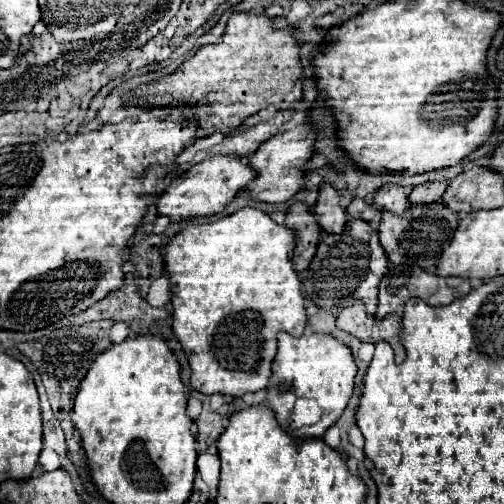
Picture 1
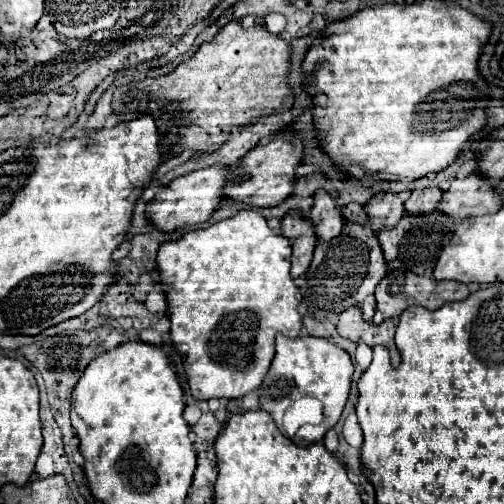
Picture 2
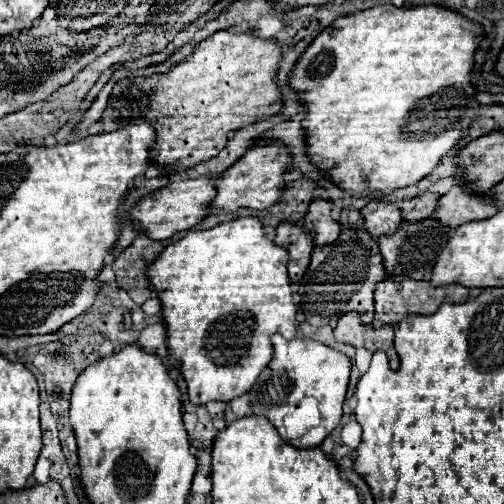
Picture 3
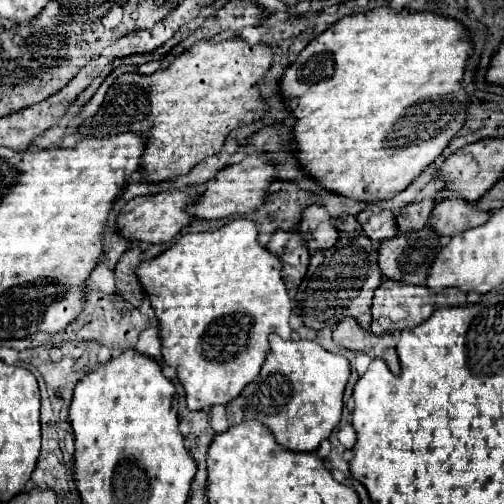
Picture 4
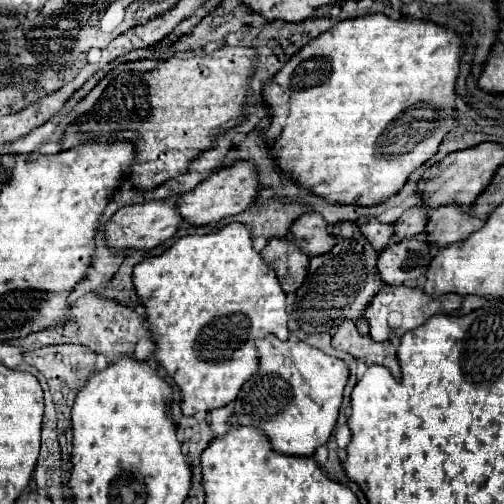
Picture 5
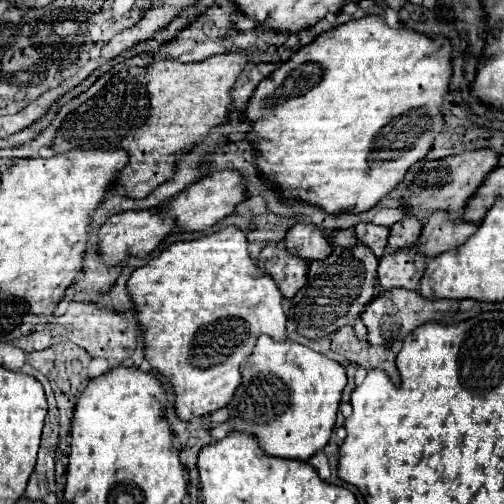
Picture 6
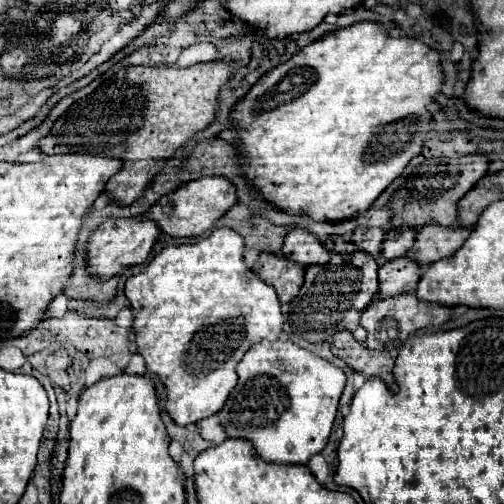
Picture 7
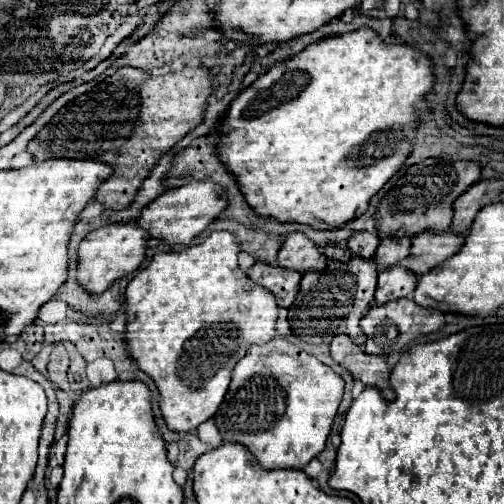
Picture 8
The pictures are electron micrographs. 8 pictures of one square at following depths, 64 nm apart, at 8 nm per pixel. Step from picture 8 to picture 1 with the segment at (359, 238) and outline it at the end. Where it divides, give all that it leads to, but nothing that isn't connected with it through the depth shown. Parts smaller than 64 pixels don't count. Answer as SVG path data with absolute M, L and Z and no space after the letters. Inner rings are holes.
M388 184L384 188L380 188L374 196L372 206L380 212L392 212L392 214L400 214L408 208L408 188L402 186L394 186Z

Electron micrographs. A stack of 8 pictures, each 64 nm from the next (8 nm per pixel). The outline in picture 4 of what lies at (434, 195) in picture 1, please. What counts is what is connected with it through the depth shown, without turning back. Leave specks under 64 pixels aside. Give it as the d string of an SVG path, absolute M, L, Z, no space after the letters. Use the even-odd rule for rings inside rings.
M422 200L418 204L408 204L400 210L400 214L396 216L396 224L400 228L400 232L412 232L412 230L420 230L426 226L430 212L434 208L434 200Z

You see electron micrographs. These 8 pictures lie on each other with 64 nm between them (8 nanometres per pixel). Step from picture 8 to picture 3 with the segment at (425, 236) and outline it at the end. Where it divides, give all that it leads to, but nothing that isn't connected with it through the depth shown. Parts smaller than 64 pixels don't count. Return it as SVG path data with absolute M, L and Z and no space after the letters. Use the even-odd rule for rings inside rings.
M454 184L452 190L438 200L432 218L440 220L440 224L444 224L446 228L458 228L458 224L486 220L496 212L498 208L488 200L488 196L472 194L468 188Z

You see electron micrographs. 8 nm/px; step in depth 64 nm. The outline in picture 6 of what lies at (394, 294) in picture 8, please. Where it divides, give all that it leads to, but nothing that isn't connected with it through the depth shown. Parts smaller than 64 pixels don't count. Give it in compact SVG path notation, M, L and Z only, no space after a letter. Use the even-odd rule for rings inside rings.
M412 248L398 250L394 254L384 254L378 264L378 280L382 290L406 288L418 290L420 278L426 268L426 256Z

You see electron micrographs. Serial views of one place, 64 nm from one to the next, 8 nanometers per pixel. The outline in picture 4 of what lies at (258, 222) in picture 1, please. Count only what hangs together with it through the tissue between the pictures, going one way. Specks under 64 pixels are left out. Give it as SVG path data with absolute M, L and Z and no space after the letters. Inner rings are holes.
M232 220L216 232L184 234L160 256L140 262L136 276L158 320L162 358L176 368L186 390L188 410L204 410L234 400L258 376L268 350L268 334L276 332L282 340L292 334L288 324L292 302L282 280L280 258L258 244L258 226L250 220Z

